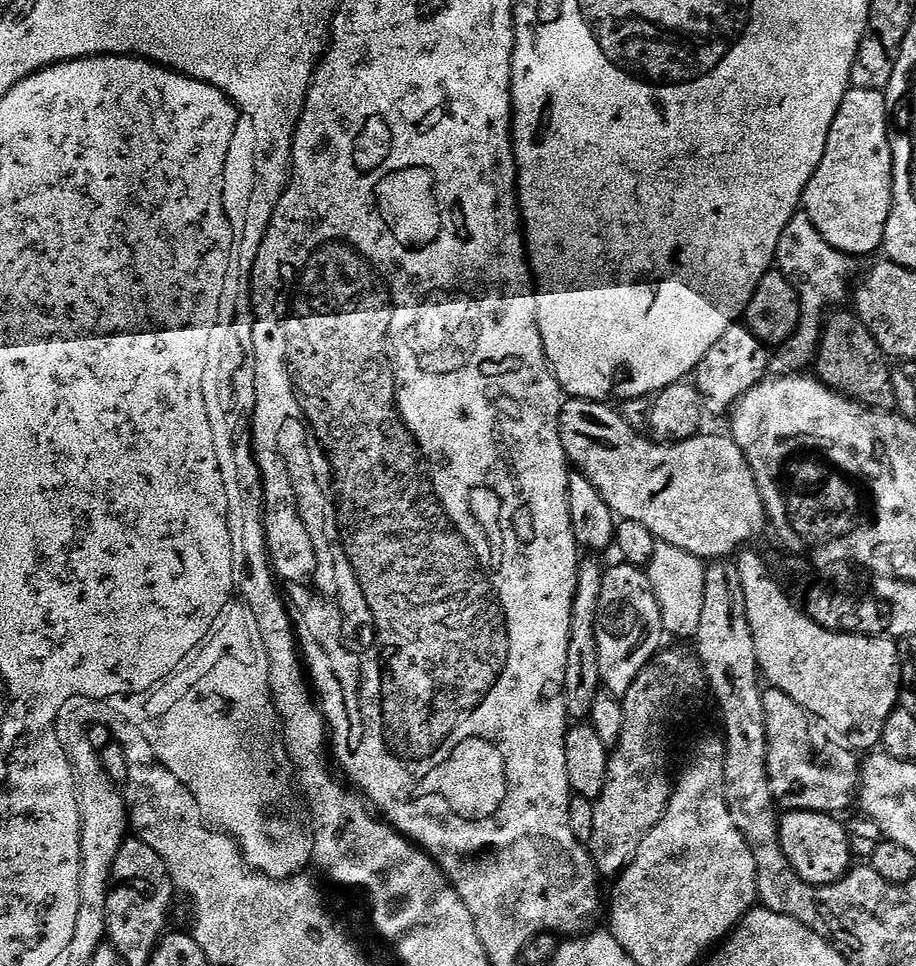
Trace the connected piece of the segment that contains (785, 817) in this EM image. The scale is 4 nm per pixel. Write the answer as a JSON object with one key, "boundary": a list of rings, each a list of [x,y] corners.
{"boundary":[[[791,810],[779,817],[782,850],[792,869],[808,884],[836,884],[850,871],[854,857],[848,845],[848,830],[836,820],[839,819],[827,812]]]}

